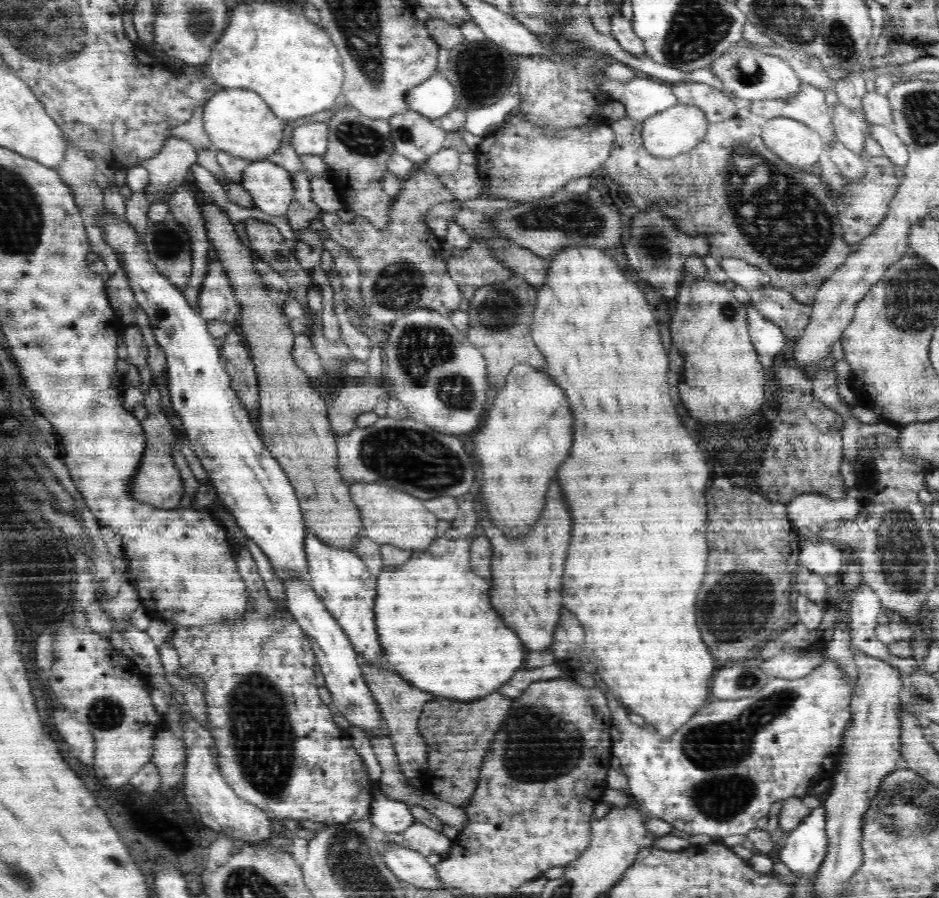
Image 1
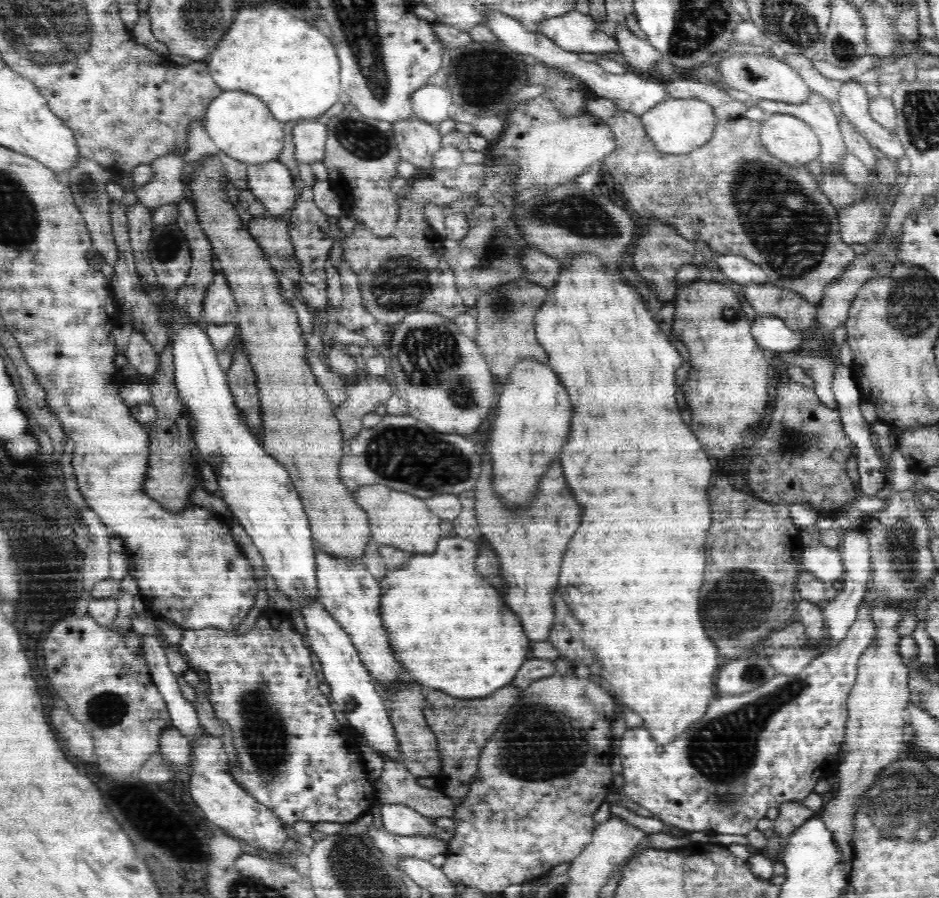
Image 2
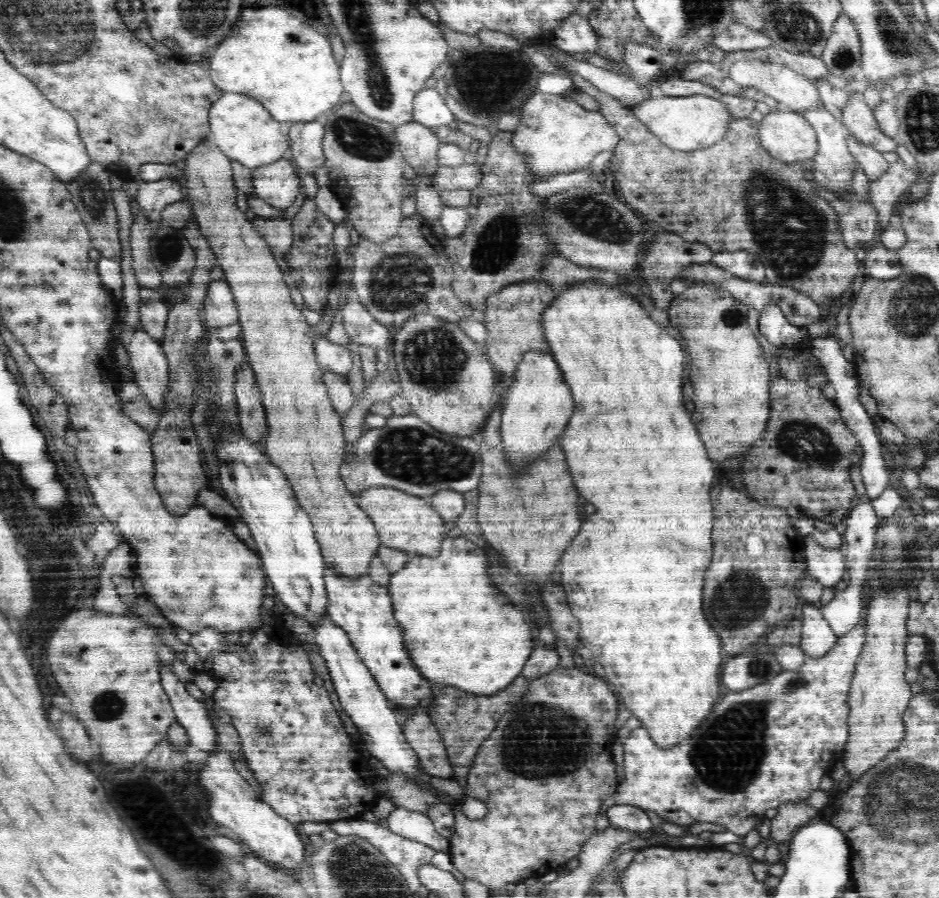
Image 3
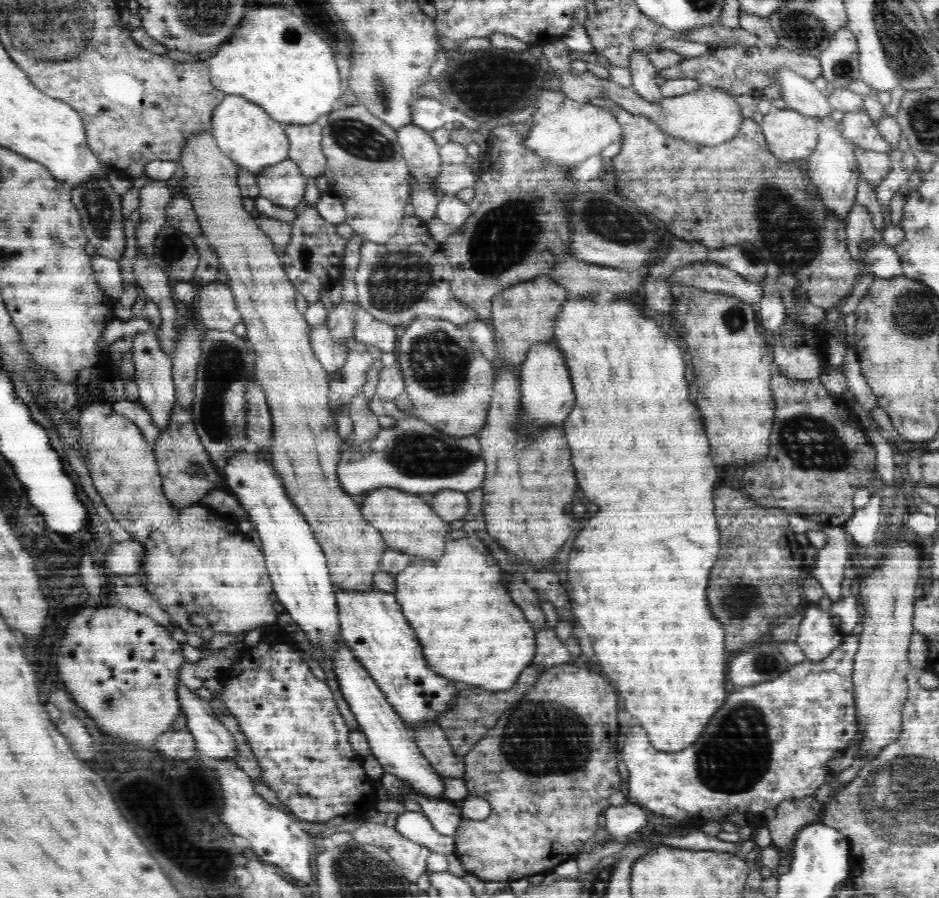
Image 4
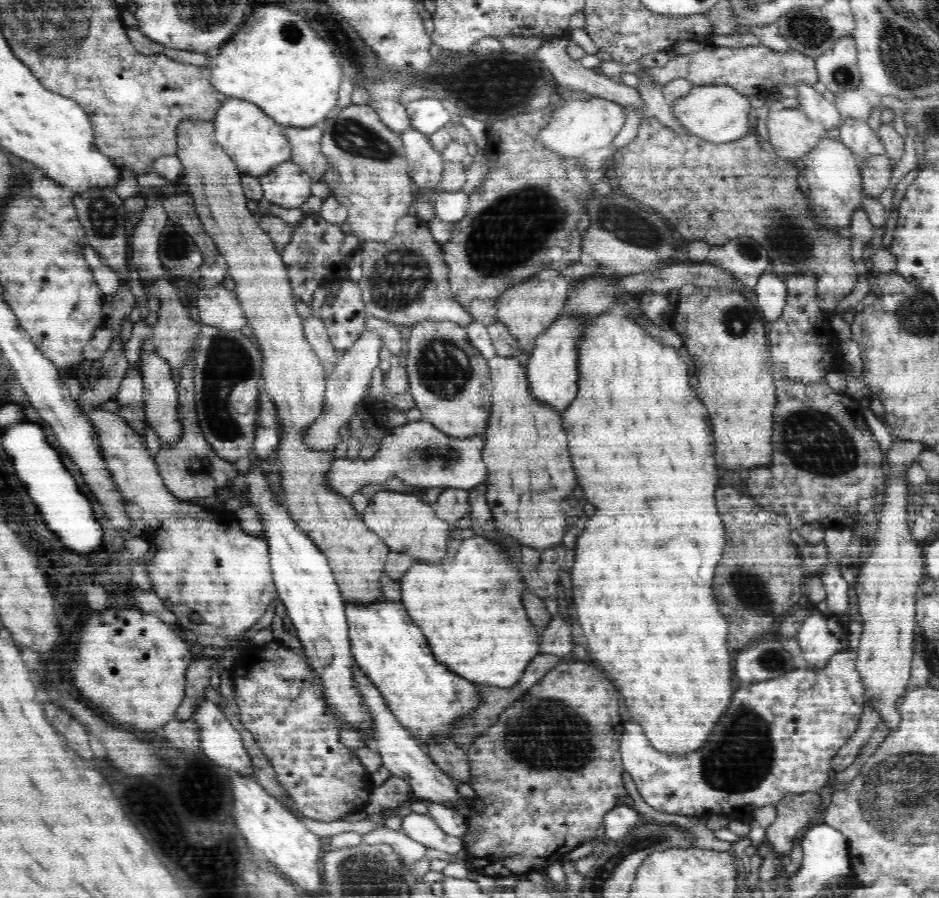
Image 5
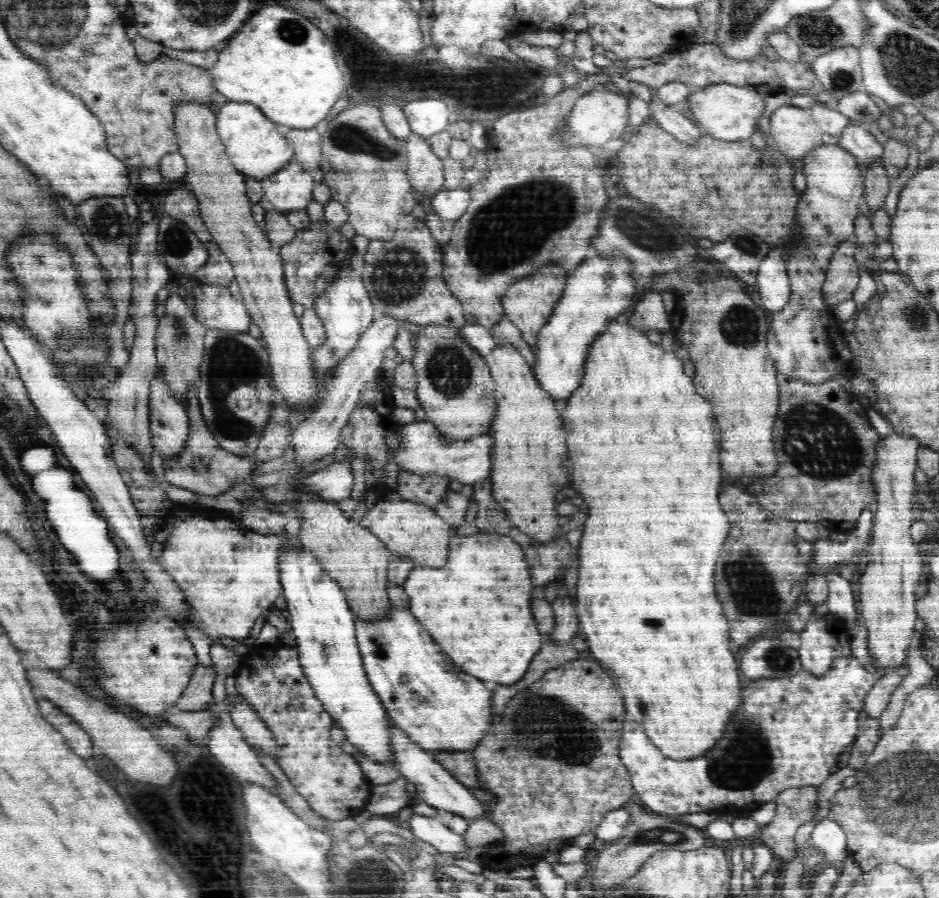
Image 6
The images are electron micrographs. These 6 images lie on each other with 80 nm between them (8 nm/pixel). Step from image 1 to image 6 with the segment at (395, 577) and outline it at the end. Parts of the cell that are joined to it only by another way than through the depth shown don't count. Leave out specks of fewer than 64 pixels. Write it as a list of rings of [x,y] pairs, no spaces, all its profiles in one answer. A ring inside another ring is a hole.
[[[480,532],[464,537],[452,534],[448,564],[444,568],[414,567],[402,585],[410,599],[409,611],[426,628],[426,632],[438,640],[442,652],[446,652],[446,656],[450,656],[462,672],[484,678],[485,682],[490,678],[489,684],[511,685],[518,682],[545,642],[528,606],[532,598],[532,584],[525,558],[520,545],[508,536]]]

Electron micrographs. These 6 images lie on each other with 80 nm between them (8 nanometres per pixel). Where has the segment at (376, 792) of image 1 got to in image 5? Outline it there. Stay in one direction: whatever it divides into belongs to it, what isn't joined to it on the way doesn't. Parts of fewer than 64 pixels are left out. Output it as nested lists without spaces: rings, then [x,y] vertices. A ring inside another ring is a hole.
[[[414,812],[407,814],[402,819],[400,830],[412,840],[425,844],[427,848],[435,848],[448,854],[456,854],[464,848],[461,837],[450,836],[440,830],[436,821],[429,814]]]

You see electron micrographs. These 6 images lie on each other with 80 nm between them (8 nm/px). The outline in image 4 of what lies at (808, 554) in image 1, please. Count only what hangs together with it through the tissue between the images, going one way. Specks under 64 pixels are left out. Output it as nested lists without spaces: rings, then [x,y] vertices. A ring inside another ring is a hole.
[[[844,527],[828,528],[824,532],[830,538],[822,550],[817,550],[812,577],[818,580],[833,603],[842,598],[840,586],[851,571],[851,546]]]

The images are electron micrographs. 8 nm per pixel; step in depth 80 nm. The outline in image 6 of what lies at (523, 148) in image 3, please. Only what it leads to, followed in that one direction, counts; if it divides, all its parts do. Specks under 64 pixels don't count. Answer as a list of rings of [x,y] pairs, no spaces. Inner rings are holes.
[[[600,89],[582,96],[570,111],[569,127],[563,134],[565,144],[585,144],[600,149],[612,138],[620,138],[626,125],[629,124],[629,104],[629,98],[624,97],[622,92],[614,93],[613,90]]]

